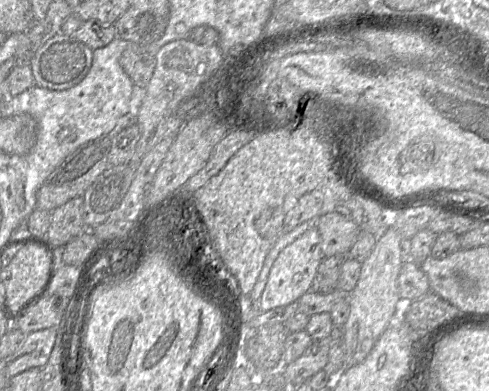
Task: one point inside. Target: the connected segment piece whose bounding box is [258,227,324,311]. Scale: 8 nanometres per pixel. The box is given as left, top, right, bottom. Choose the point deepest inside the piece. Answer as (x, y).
(291, 276)

